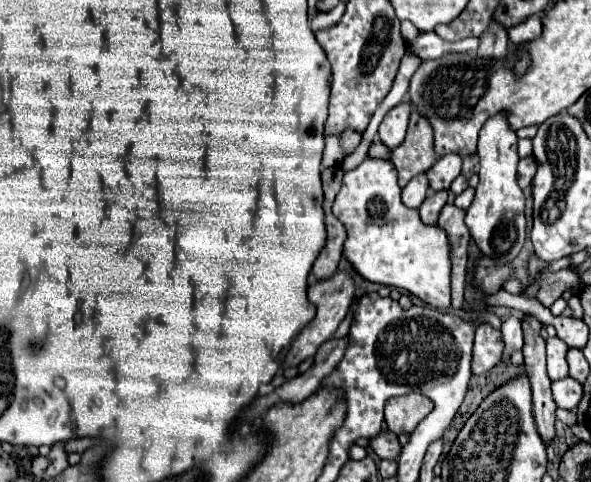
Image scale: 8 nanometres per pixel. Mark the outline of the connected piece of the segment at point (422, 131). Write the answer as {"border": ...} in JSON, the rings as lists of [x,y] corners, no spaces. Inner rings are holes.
{"border":[[[416,110],[410,116],[406,140],[392,150],[390,160],[398,170],[398,184],[402,188],[416,174],[428,172],[436,162],[436,156],[432,154],[432,126],[428,126],[428,122],[424,122]]]}

